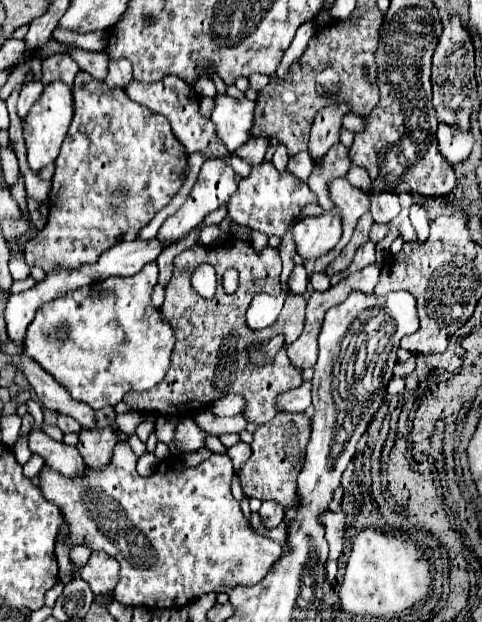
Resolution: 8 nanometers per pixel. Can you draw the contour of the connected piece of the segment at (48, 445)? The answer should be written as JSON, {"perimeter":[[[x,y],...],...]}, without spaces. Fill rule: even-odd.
{"perimeter":[[[32,430],[28,436],[28,448],[32,454],[44,458],[44,462],[64,476],[78,476],[84,470],[84,460],[74,446],[66,446],[48,438],[44,432]]]}

